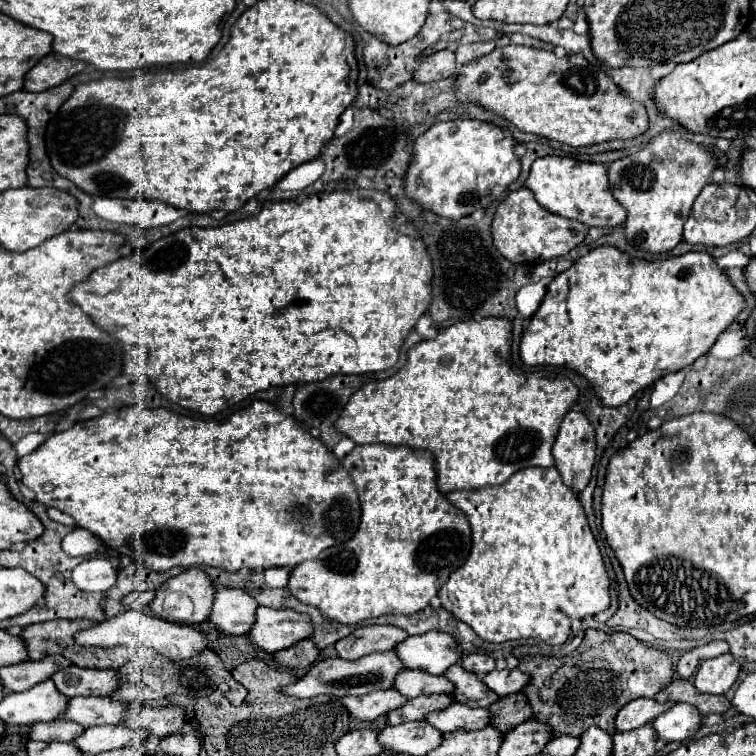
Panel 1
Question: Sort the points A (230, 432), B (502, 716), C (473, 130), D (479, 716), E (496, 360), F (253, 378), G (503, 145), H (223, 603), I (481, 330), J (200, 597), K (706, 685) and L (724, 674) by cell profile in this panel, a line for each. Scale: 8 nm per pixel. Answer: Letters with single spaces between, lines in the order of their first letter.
A
B
C G
D
E I
F
H
J
K L

